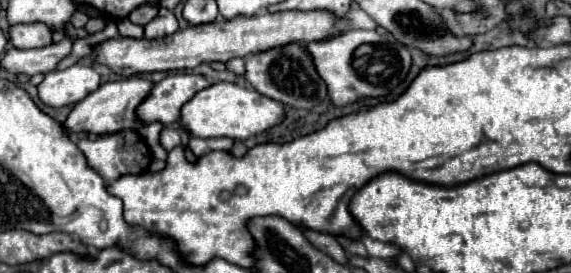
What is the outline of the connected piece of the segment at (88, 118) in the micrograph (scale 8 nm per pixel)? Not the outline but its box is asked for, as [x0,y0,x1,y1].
[65,77,167,161]

